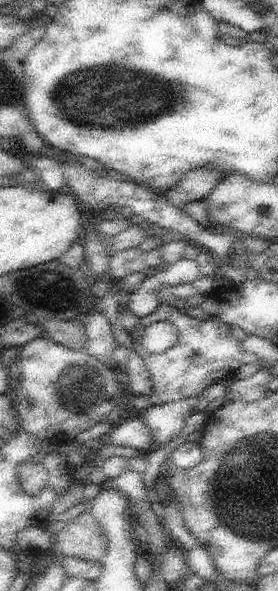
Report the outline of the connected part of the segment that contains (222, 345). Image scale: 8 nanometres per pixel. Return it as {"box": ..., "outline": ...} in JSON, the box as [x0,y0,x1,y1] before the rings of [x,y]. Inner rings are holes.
{"box":[129,303,261,405],"outline":[[[159,303],[159,307],[153,313],[139,319],[139,325],[135,327],[135,331],[129,337],[133,341],[133,349],[143,359],[143,363],[149,371],[149,379],[151,379],[149,403],[151,405],[161,405],[161,403],[165,405],[165,403],[173,403],[179,399],[197,401],[207,387],[215,385],[219,379],[233,377],[233,373],[243,363],[261,363],[257,359],[257,355],[243,351],[241,341],[237,341],[229,333],[229,327],[219,317],[211,317],[207,321],[191,319],[191,317],[183,315],[183,311],[179,311],[175,305],[165,305],[165,303]],[[161,321],[169,321],[177,329],[177,343],[161,355],[151,355],[143,347],[141,337],[151,323],[161,323]]]}

